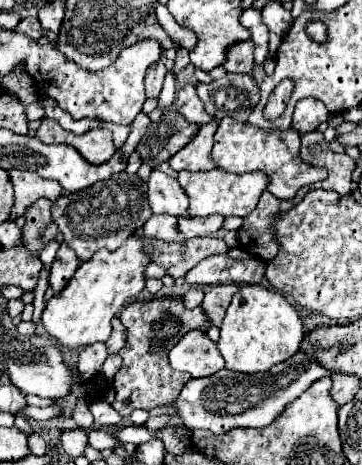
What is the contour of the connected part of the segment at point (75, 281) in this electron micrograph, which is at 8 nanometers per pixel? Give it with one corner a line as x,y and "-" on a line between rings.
133,234
133,238
129,238
115,252
97,252
97,256
93,256
89,262
83,262
67,286
59,294
53,294
53,298
47,302
41,316
45,332
59,346
69,350
85,348
93,342
105,342
111,334
111,318
145,288
143,270
149,262
151,260
143,252
137,234

